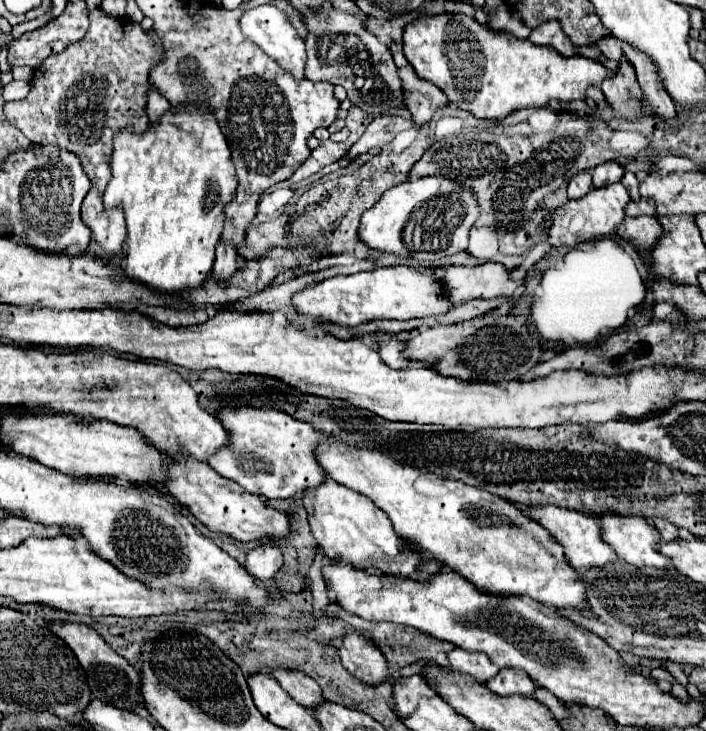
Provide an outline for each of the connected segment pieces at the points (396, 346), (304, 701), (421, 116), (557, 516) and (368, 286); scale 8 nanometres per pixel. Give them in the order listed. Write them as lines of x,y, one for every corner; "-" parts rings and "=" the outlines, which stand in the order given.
379,334
379,336
373,336
375,340
379,340
379,342
383,342
381,346
379,346
379,356
381,356
381,360
385,362
385,364
389,364
391,368
405,368
405,366
411,366
411,362
409,360
403,360
401,358
401,342
397,342
395,340
395,336
391,336
391,334
=
273,668
271,674
275,676
275,680
281,684
281,688
301,706
305,706
307,710
315,710
317,706
321,706
325,702
323,692
319,688
319,684
295,670
281,670
281,668
=
411,66
401,68
399,76
403,82
405,106
413,114
413,120
417,120
417,126
427,124
439,108
449,104
445,92
441,92
435,84
419,78
=
557,506
525,508
523,512
529,518
533,518
535,522
539,522
541,526
545,526
563,544
569,564
573,564
573,568
579,574
585,574
589,568
603,568
607,562
619,560
617,554
613,554
613,548
603,542
601,526
597,524
599,522
597,516
589,516
589,514
583,514
583,512
573,512
573,510
565,510
565,508
557,508
=
407,266
375,268
371,272
357,272
349,276
343,274
331,276
295,292
291,304
303,318
323,320
345,328
355,328
359,324
377,318
389,318
389,320
425,318
431,314
447,312
453,306
443,296
439,280
435,280
431,274
421,274
415,268

